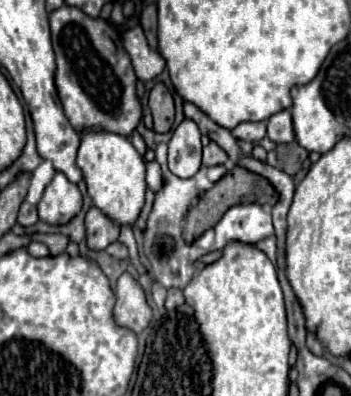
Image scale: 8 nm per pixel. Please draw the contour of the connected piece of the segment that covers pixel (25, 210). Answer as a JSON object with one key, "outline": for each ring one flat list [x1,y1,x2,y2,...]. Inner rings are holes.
{"outline":[[24,200,22,206,20,206,20,212,18,212,18,222,22,226,26,226,26,228,34,226,38,222,38,210,36,210,36,206]]}

